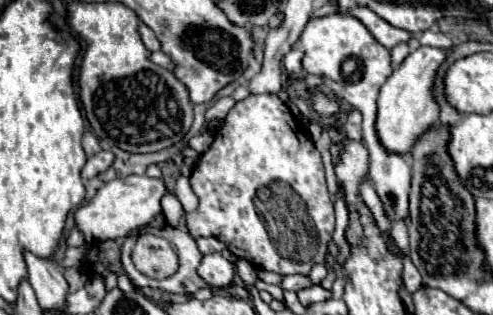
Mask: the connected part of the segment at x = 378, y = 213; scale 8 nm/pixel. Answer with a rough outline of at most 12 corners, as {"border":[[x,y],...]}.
{"border":[[363,181],[359,193],[379,231],[391,235],[389,217],[377,191]]}

